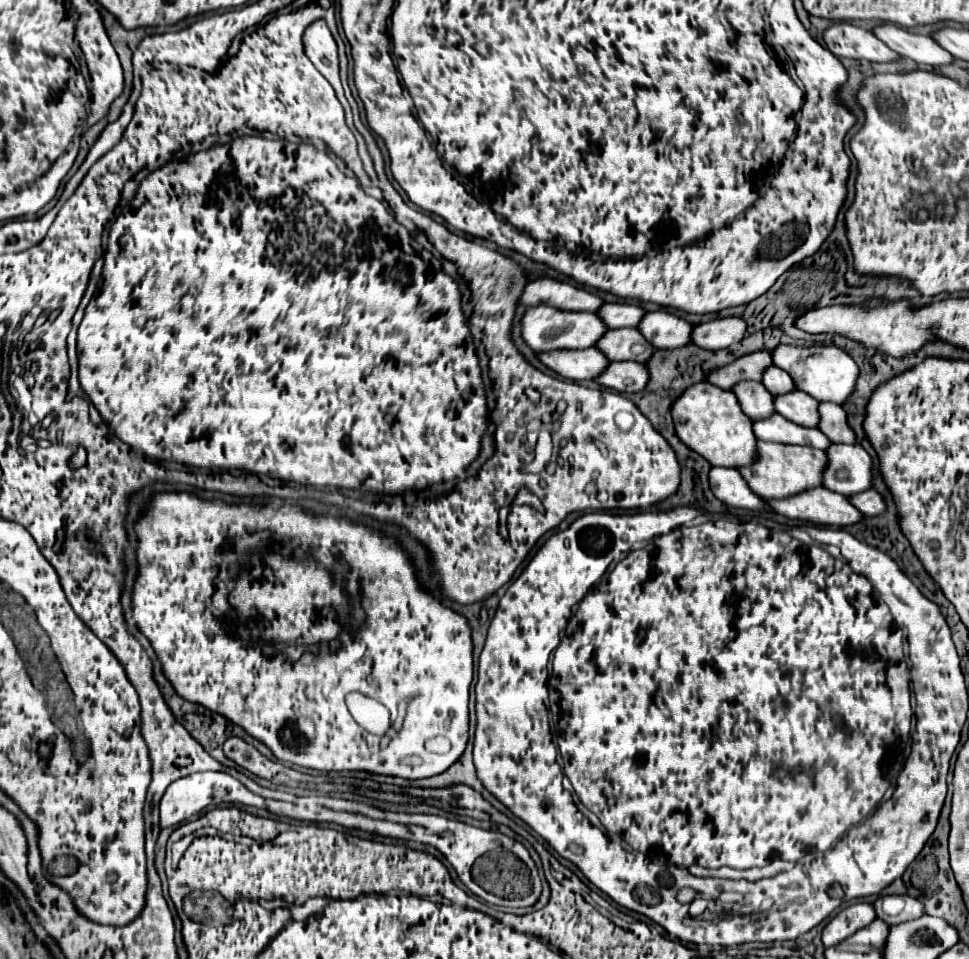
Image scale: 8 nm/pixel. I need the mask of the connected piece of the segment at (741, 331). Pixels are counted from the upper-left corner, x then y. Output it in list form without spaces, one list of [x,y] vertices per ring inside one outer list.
[[[718,318],[694,326],[690,332],[690,342],[704,350],[722,350],[736,344],[746,334],[746,322],[742,318]]]

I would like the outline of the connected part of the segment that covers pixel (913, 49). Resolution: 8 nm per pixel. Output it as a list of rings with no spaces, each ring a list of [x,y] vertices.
[[[882,24],[874,26],[870,30],[878,40],[882,40],[890,50],[898,52],[904,58],[910,58],[920,64],[932,64],[932,66],[942,66],[942,64],[952,64],[952,56],[940,48],[930,36],[918,36],[912,32],[902,30],[900,26],[894,24]]]

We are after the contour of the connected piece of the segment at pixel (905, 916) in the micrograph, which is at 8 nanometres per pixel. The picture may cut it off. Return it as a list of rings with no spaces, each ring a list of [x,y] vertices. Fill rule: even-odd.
[[[904,896],[904,902],[906,902],[906,906],[904,906],[904,910],[902,910],[900,914],[896,914],[896,916],[888,916],[888,914],[882,912],[882,900],[878,898],[878,900],[874,902],[876,916],[878,916],[880,920],[884,920],[888,926],[894,926],[894,924],[902,924],[902,922],[920,918],[920,916],[924,914],[924,904],[922,904],[920,900],[916,900],[916,898],[912,898],[912,896]]]

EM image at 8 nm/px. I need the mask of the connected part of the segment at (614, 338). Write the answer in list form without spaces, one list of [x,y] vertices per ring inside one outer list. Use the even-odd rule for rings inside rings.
[[[636,328],[610,330],[598,340],[596,348],[606,352],[610,360],[634,360],[640,364],[644,364],[654,352],[654,346]]]

